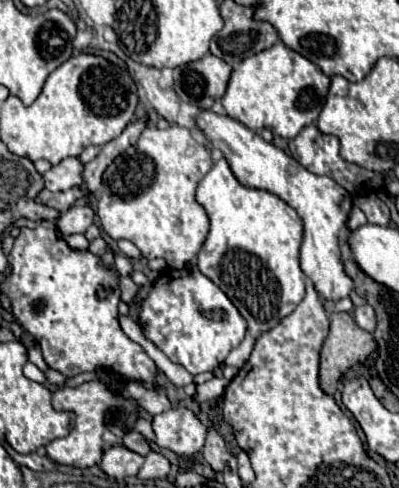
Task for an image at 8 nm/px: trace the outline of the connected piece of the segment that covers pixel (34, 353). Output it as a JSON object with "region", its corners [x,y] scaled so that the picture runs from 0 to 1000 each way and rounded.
{"region":[[[93,703],[68,707],[68,727],[73,727],[73,740],[78,740],[78,744],[88,744],[108,764],[123,756],[123,752],[118,752],[118,744],[108,740],[108,727],[103,727],[103,715],[93,711]]]}

